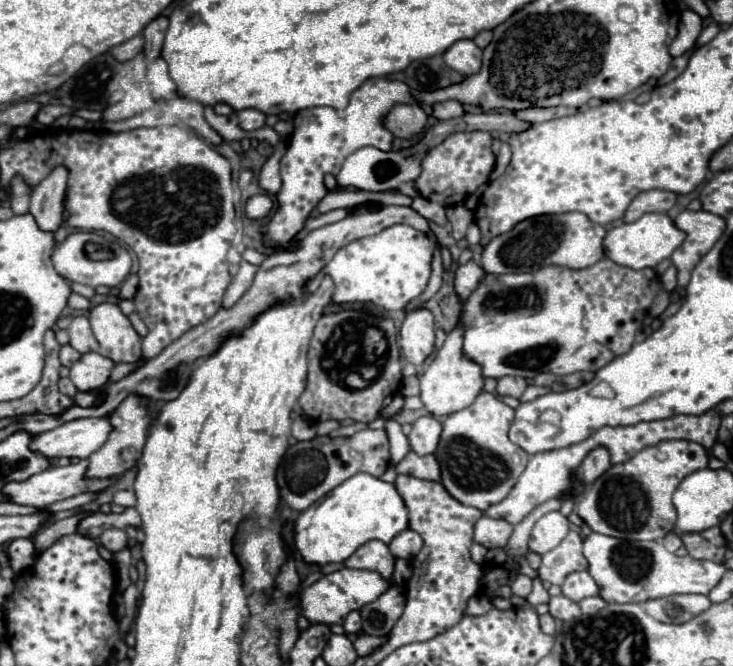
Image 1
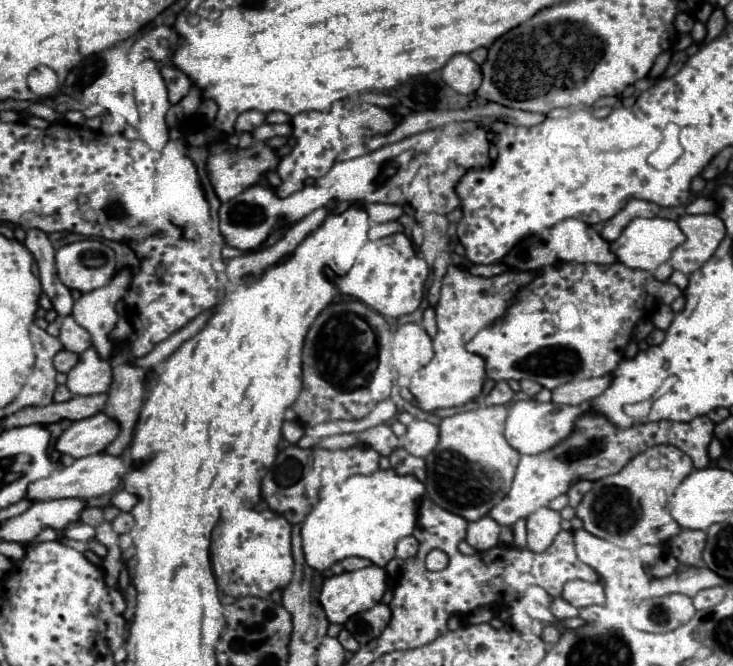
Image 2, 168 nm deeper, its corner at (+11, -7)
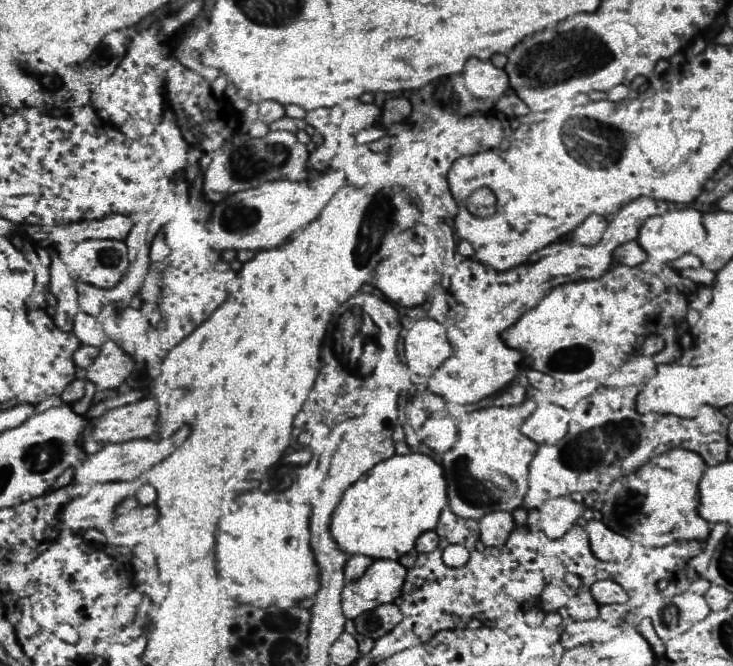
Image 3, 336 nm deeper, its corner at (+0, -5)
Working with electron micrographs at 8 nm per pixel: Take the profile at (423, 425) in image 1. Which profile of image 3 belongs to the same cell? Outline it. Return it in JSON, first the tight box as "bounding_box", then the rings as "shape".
{"bounding_box":[421,414,457,454],"shape":[[[443,414],[429,416],[423,422],[421,430],[423,430],[423,444],[437,454],[447,452],[457,438],[457,422],[451,416]]]}

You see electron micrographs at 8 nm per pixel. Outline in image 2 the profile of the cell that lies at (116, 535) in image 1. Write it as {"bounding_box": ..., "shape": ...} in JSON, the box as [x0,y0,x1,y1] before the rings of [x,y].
{"bounding_box":[96,520,118,546],"shape":[[[104,520],[104,522],[96,528],[96,540],[98,540],[98,542],[102,542],[104,546],[110,546],[110,544],[114,544],[114,542],[118,540],[118,534],[114,532],[112,524]]]}

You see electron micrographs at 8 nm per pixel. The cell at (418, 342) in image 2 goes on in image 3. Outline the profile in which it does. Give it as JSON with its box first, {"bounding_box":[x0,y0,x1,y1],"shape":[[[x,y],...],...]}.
{"bounding_box":[403,318,451,376],"shape":[[[433,318],[417,320],[403,336],[405,360],[409,370],[429,376],[445,358],[451,356],[451,344],[445,328]]]}

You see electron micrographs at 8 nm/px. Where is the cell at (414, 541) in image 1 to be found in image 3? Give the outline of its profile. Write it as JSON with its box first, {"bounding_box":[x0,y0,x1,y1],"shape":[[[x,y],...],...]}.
{"bounding_box":[415,530,439,554],"shape":[[[433,530],[423,532],[423,534],[417,538],[417,542],[415,542],[415,552],[417,552],[417,554],[421,554],[421,552],[431,552],[431,550],[437,548],[437,544],[439,544],[439,536],[437,536]]]}

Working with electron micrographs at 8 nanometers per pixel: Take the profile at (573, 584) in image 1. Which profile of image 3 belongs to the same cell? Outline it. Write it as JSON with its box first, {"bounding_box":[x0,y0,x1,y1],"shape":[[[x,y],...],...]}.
{"bounding_box":[589,580,627,606],"shape":[[[597,580],[591,588],[589,588],[593,600],[601,606],[601,604],[625,604],[627,602],[627,594],[625,590],[611,580]]]}

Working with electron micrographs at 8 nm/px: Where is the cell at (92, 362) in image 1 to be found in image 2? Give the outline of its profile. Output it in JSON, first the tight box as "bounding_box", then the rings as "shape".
{"bounding_box":[68,348,112,394],"shape":[[[96,348],[80,354],[80,362],[68,372],[68,390],[72,394],[104,394],[112,384],[112,368],[108,360],[100,360]]]}

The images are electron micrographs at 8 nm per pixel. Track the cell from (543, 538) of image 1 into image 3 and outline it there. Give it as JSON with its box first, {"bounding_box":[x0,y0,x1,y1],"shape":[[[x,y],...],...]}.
{"bounding_box":[539,498,585,538],"shape":[[[551,498],[539,508],[539,530],[547,538],[561,538],[583,512],[585,506],[571,498]]]}

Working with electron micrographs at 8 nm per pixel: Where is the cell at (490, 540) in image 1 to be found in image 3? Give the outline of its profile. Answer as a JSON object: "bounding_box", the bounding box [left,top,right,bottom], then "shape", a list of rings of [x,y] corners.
{"bounding_box":[479,512,513,546],"shape":[[[491,512],[479,520],[479,534],[485,546],[503,546],[513,528],[511,512]]]}

